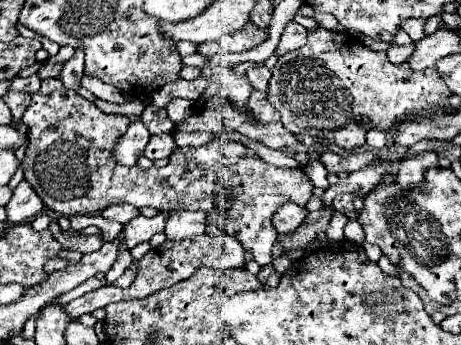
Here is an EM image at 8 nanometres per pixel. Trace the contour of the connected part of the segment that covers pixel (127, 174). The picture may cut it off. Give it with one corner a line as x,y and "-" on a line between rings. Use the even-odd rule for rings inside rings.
43,80
39,92
31,94
33,102
23,114
23,122
29,126
29,146
25,150
25,158
21,160
21,168
25,172
25,180
33,186
33,190
43,200
45,208
61,214
97,214
111,204
133,204
153,206
161,212
169,210
201,210
207,216
205,234
229,234
237,238
247,252
253,254
253,260
261,266
271,264
271,246
277,240
271,218
283,202
295,202
305,206
311,198
313,184
301,168
277,168
263,162
251,148
233,140
211,140
199,148
177,148
171,156
171,162
163,168
153,166
151,170
143,170
141,166
124,166
112,158
113,148
119,138
127,131
129,120
121,114
105,114
93,102
79,96
75,90
65,88
59,80

